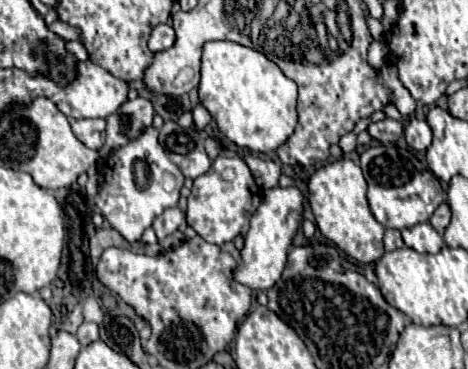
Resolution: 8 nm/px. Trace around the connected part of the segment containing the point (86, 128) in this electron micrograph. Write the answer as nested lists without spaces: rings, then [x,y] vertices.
[[[72,118],[70,120],[70,126],[72,126],[72,132],[74,136],[84,142],[88,148],[92,150],[98,150],[102,146],[102,138],[100,138],[100,132],[104,130],[106,122],[102,118],[94,118],[94,120],[76,120]]]

